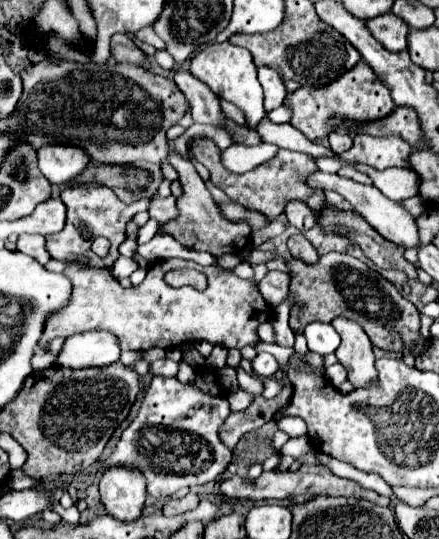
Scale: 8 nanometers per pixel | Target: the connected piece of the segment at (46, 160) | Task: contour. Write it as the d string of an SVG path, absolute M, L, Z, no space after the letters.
M48 144L38 150L38 168L54 186L72 182L88 166L88 162L88 154L74 146Z

